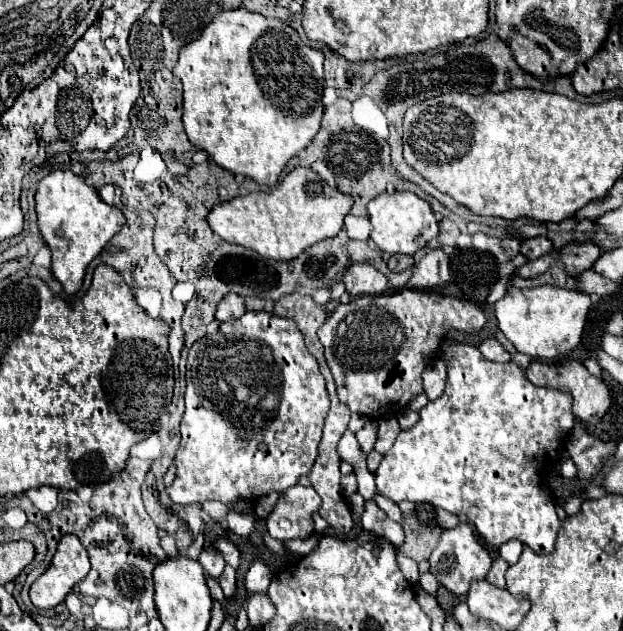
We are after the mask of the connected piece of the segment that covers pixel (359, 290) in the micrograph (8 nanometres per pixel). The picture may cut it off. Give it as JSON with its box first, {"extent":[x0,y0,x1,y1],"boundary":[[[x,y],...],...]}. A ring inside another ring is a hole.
{"extent":[342,264,388,296],"boundary":[[[352,264],[342,280],[346,282],[346,290],[352,296],[388,292],[388,278],[370,264]]]}

